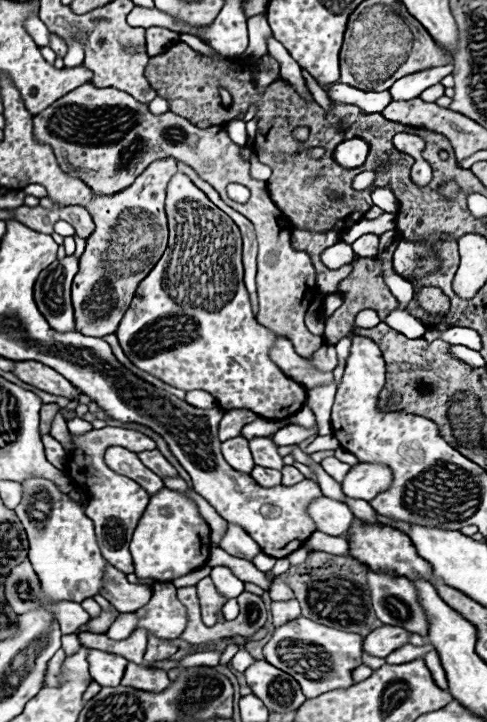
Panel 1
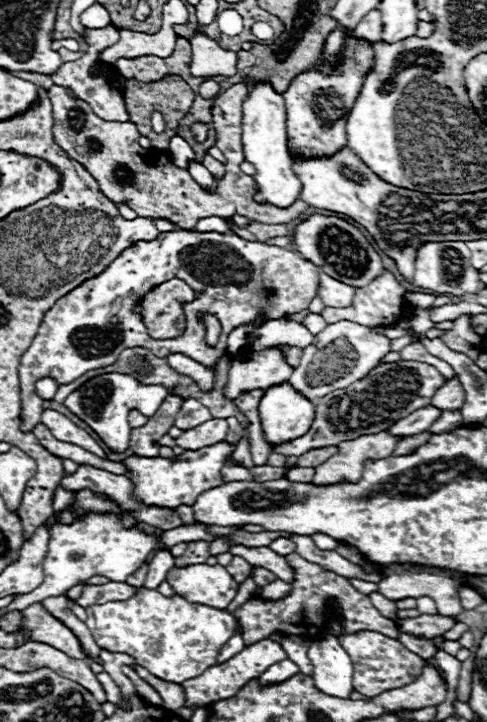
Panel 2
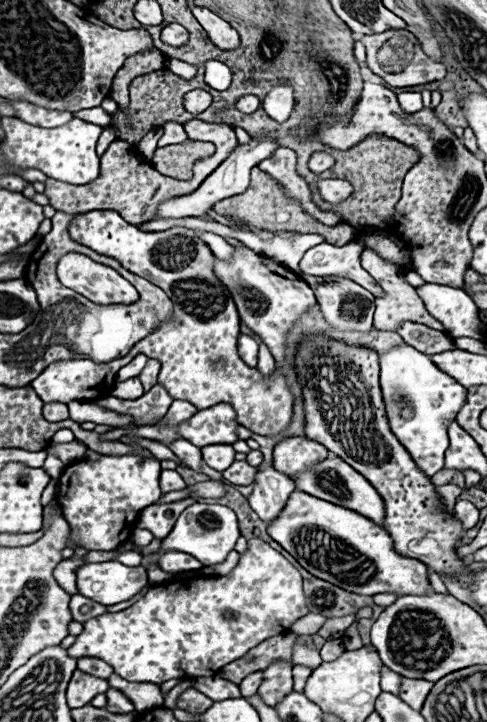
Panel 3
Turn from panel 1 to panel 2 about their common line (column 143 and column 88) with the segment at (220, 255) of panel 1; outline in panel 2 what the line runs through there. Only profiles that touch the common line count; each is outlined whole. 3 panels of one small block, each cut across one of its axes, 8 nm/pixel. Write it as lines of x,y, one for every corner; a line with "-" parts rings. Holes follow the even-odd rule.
172,230
160,232
152,242
136,242
124,250
118,260
104,270
104,274
84,282
84,286
78,286
60,298
60,302
56,302
56,306
52,306
52,310
44,316
32,346
24,352
19,365
24,406
22,430
32,430
44,412
42,398
38,398
34,390
36,380
52,376
56,382
68,384
92,368
102,368
116,362
120,350
128,346
152,350
156,356
184,354
204,366
216,366
226,354
228,334
240,324
254,320
258,310
266,310
266,288
276,288
276,296
268,300
268,316
284,318
286,312
300,312
308,308
318,290
318,272
320,268
292,250
250,242
236,234
-
170,278
188,282
194,288
196,298
183,305
186,332
174,340
154,340
148,336
138,314
138,298
-
198,312
222,320
222,334
216,346
206,344
206,326
198,320

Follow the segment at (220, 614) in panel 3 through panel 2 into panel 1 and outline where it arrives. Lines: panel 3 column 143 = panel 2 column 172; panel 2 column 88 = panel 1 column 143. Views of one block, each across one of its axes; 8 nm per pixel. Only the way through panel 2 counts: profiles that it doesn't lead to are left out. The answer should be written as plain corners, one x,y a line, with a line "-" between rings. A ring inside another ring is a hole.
156,582
152,600
136,610
138,624
134,630
144,628
148,636
156,638
180,638
186,630
186,608
176,598
176,586
170,582

